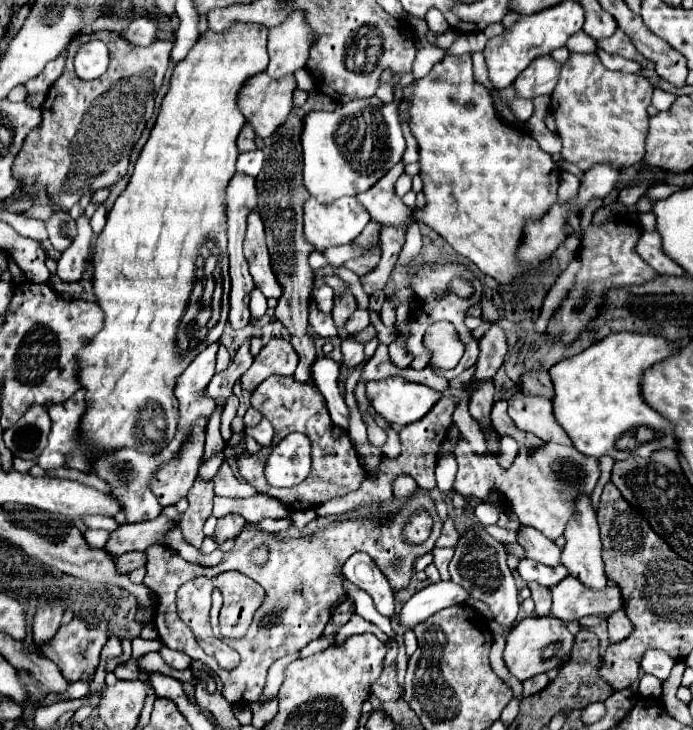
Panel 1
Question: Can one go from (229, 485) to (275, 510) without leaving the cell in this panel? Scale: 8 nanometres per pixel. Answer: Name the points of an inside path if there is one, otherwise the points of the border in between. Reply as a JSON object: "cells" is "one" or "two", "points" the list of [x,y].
{"cells":"two","points":[[215,495],[226,496],[229,498],[246,498],[255,495],[257,492]]}

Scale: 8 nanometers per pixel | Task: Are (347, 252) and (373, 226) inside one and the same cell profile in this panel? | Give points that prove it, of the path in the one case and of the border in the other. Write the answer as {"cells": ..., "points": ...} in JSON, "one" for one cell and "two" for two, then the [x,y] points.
{"cells":"two","points":[[353,243],[355,246],[360,246],[364,249],[369,249],[373,246],[377,246]]}

